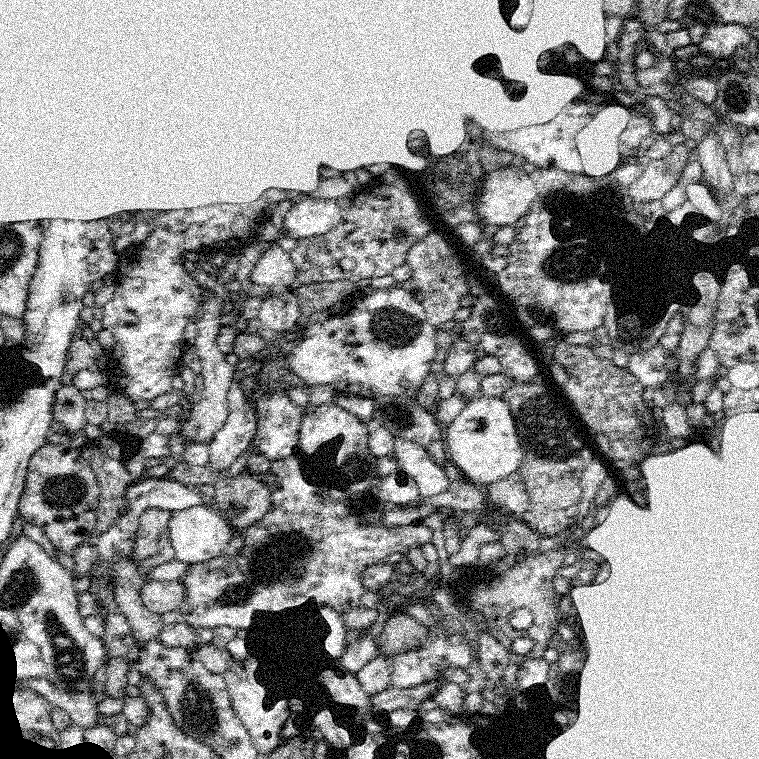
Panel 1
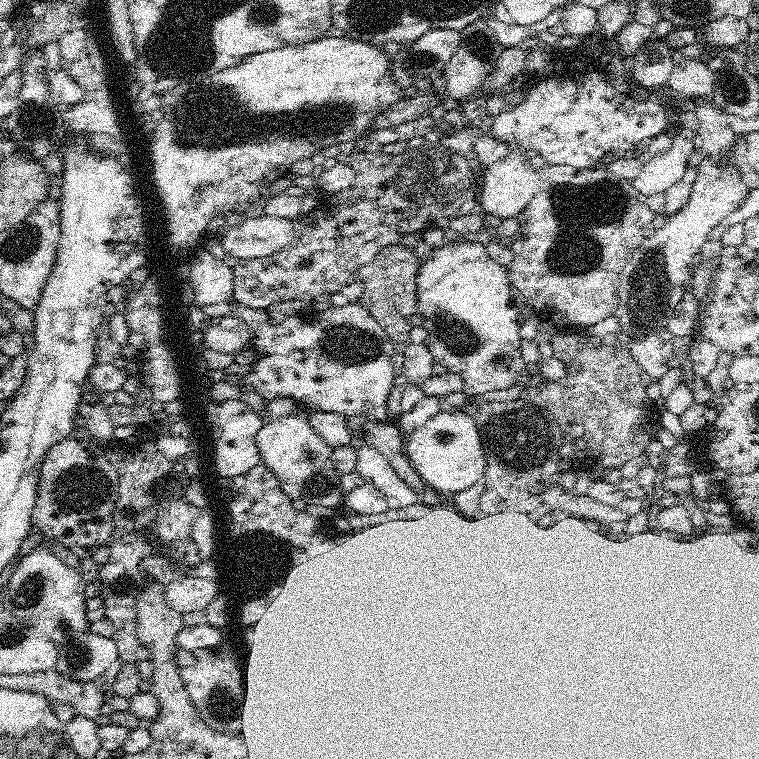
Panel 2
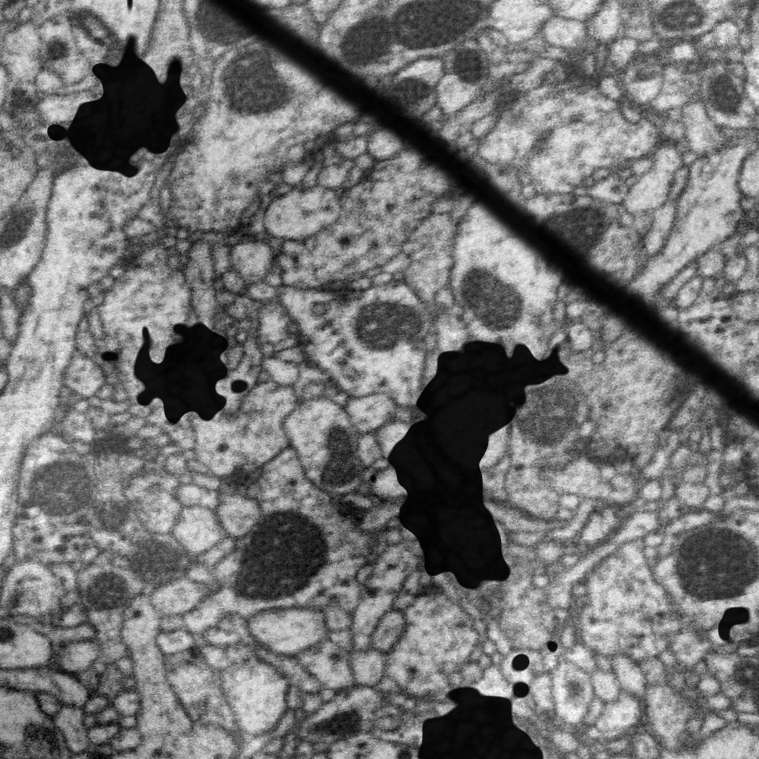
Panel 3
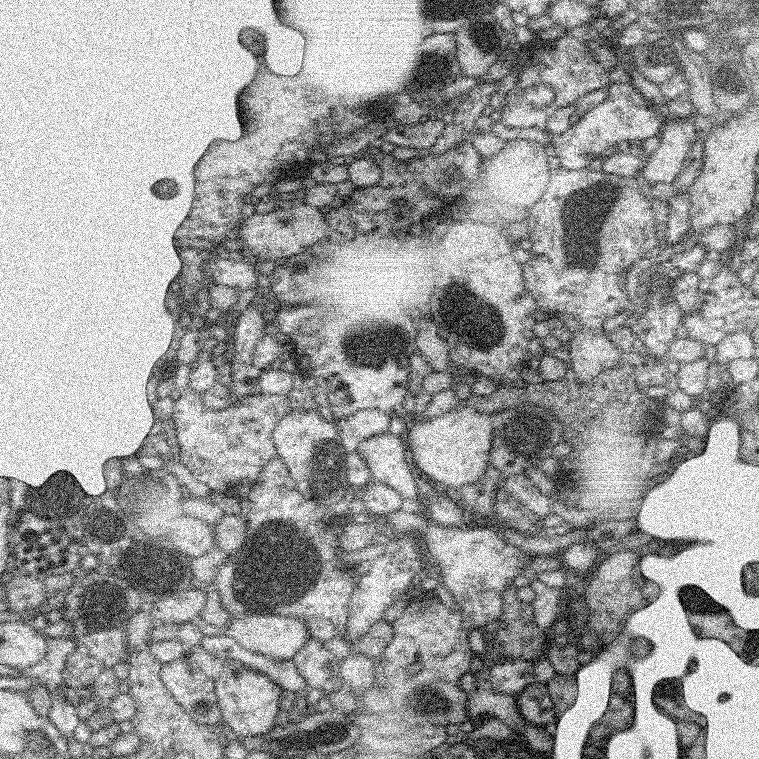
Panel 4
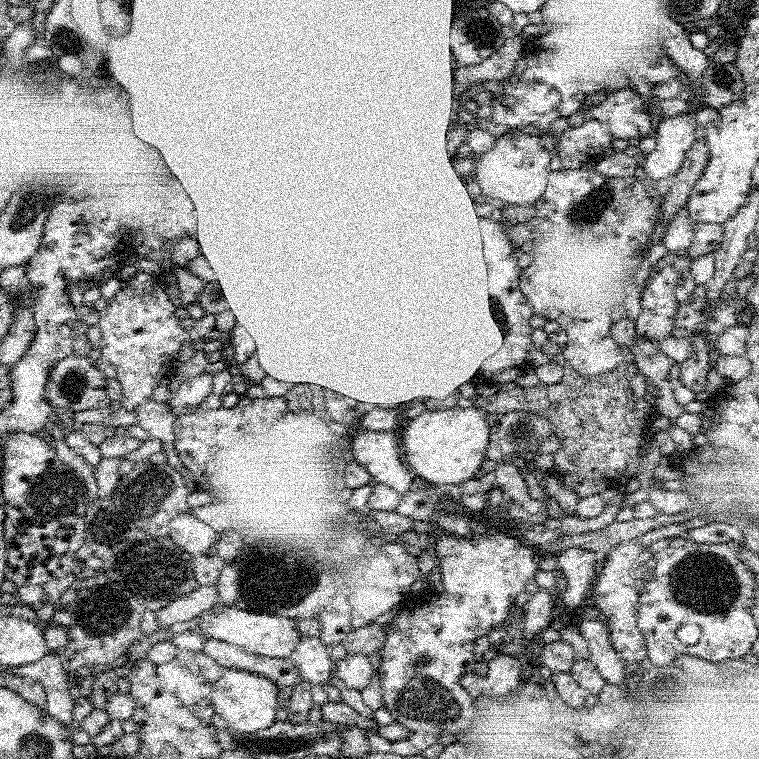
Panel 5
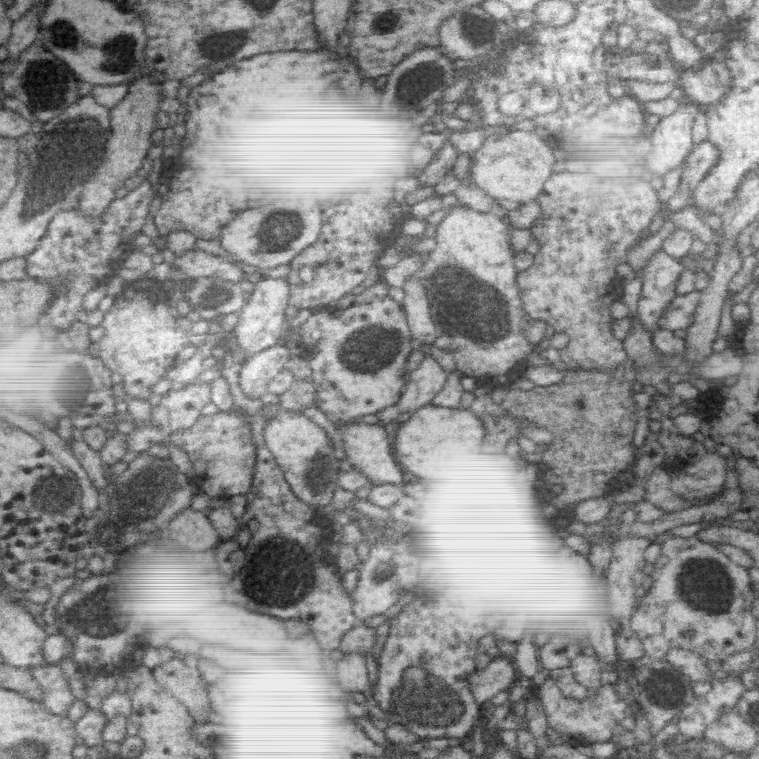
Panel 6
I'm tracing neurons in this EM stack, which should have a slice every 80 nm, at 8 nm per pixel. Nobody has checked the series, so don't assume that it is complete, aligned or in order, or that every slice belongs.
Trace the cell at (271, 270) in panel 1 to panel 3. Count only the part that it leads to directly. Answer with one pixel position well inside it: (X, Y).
(253, 258)

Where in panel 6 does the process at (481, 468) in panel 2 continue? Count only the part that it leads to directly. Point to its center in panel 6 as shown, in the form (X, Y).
(440, 444)

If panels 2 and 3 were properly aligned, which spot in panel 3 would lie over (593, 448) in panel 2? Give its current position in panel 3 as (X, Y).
(621, 424)

